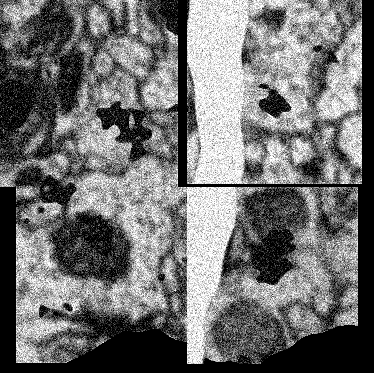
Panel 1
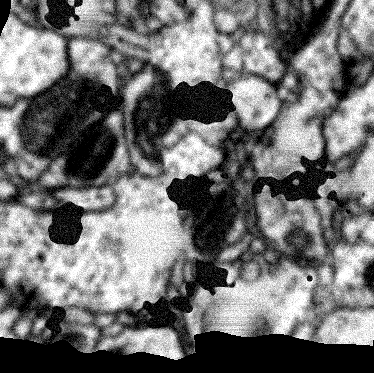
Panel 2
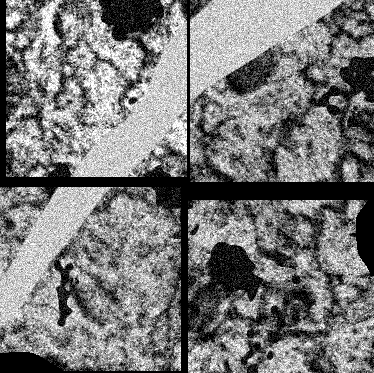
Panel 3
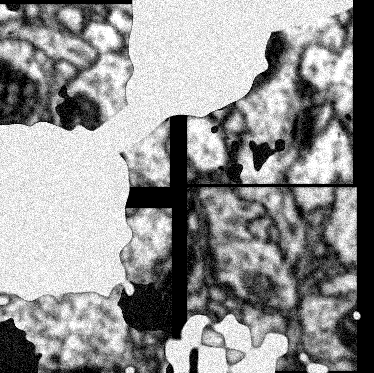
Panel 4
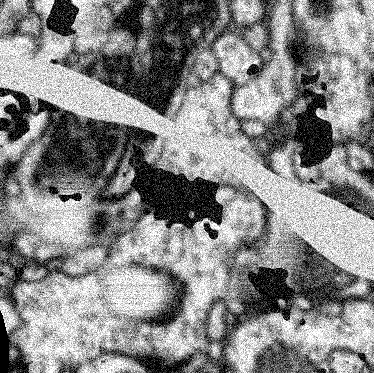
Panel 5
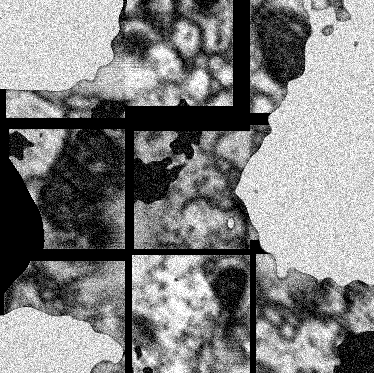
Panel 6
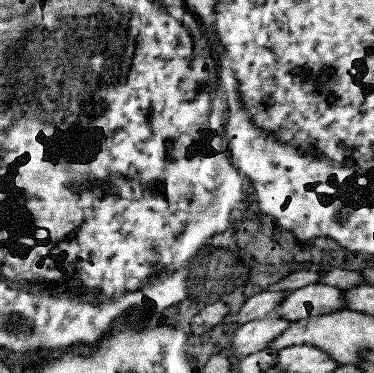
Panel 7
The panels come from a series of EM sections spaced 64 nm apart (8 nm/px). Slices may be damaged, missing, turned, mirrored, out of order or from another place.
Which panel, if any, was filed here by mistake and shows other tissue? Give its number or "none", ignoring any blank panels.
7

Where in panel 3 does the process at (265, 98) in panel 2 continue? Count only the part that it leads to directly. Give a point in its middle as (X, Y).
(181, 129)

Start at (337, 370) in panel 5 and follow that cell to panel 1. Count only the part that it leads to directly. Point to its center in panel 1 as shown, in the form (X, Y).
(306, 325)

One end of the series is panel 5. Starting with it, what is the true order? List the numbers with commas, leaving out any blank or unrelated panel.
5, 1, 3, 6, 4, 2

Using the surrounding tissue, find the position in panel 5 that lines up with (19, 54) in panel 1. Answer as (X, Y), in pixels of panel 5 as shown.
(154, 29)

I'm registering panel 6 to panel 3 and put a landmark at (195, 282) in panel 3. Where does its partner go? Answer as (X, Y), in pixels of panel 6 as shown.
(217, 267)

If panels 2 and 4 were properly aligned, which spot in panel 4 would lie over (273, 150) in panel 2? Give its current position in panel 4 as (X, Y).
(231, 197)

